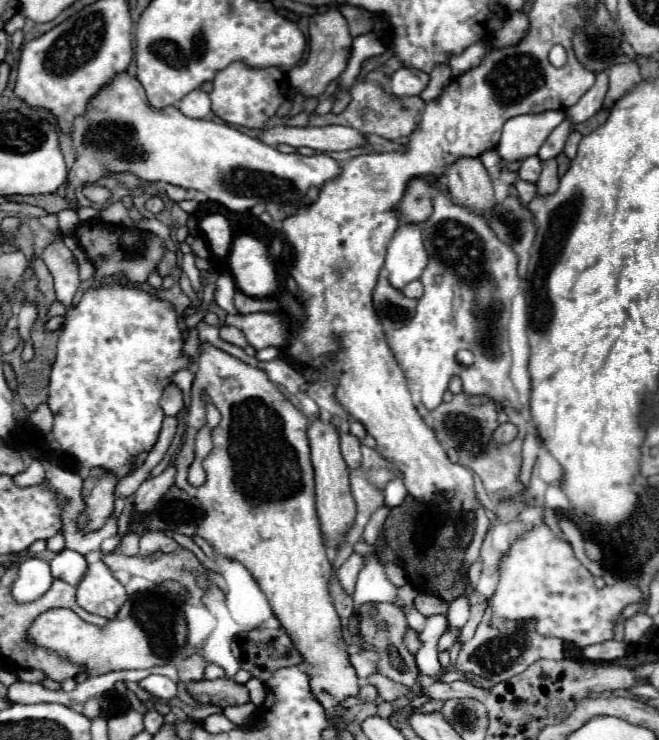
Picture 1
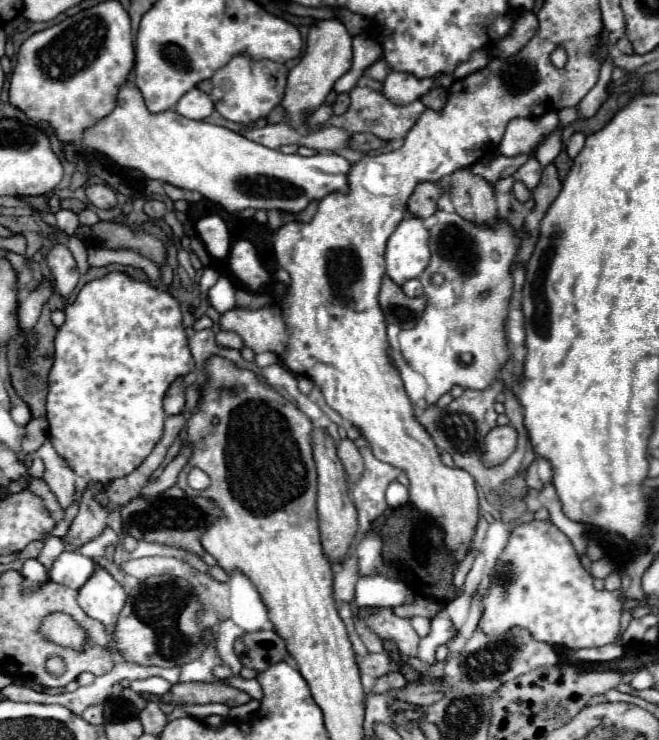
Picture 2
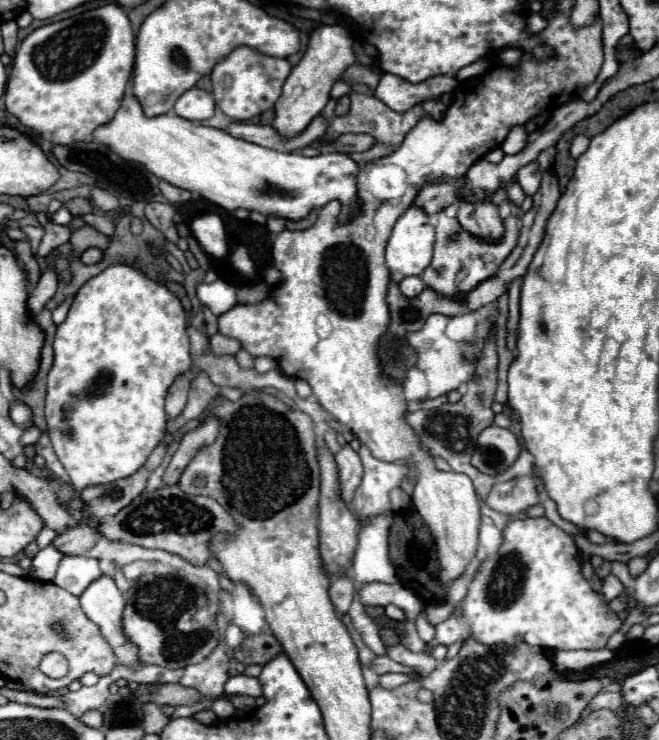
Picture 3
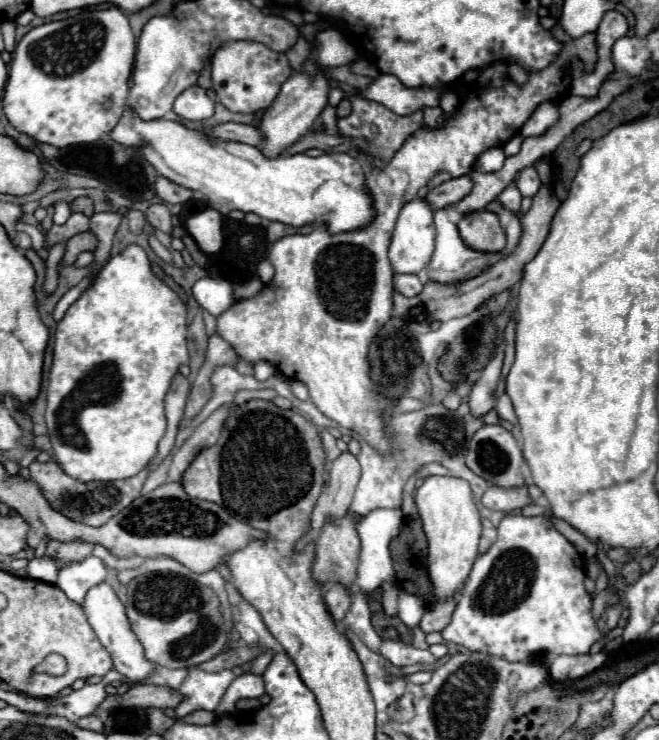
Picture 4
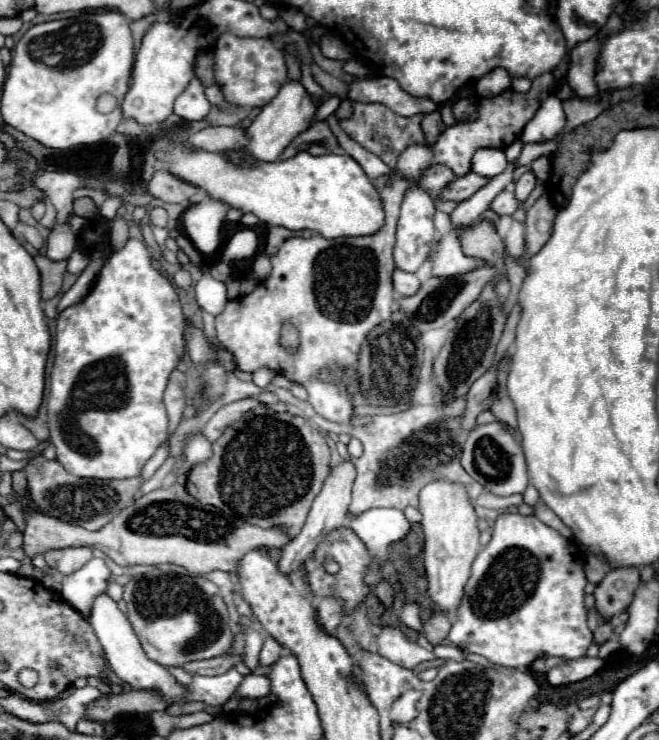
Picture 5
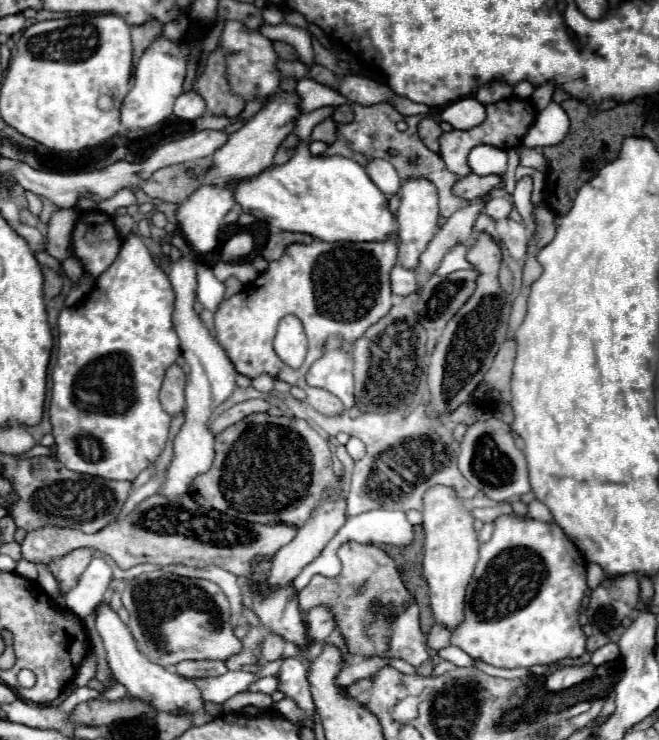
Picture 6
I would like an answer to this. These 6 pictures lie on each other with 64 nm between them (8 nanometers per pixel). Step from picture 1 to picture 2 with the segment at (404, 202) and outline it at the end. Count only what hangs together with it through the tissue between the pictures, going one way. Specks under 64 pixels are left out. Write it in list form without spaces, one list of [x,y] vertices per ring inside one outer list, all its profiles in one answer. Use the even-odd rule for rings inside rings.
[[[434,182],[418,184],[416,190],[414,190],[414,194],[408,200],[408,210],[414,216],[428,218],[428,216],[432,216],[438,210],[438,200],[442,196],[444,196],[444,188],[442,186],[434,184]]]

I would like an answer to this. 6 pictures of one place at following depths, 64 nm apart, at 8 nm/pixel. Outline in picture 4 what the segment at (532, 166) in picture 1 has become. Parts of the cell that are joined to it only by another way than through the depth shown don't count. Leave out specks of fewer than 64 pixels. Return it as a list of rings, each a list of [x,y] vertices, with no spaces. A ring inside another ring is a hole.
[[[530,166],[530,168],[524,168],[516,180],[516,188],[520,190],[522,196],[534,196],[540,188],[540,178],[536,174],[536,170]]]

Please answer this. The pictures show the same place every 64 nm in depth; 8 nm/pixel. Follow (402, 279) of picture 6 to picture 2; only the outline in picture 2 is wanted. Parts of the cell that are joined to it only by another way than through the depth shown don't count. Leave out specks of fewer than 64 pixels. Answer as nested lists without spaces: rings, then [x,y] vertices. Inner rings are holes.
[[[418,278],[406,280],[406,282],[402,284],[402,292],[404,292],[406,296],[422,296],[422,284],[420,284],[420,280],[418,280]]]

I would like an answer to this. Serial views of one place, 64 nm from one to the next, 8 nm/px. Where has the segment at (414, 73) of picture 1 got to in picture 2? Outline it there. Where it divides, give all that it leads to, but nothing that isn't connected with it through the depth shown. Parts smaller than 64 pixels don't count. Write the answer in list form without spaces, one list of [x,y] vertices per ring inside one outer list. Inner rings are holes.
[[[390,72],[384,80],[382,86],[382,94],[396,106],[404,106],[410,104],[414,100],[420,100],[424,94],[428,94],[432,88],[442,86],[442,88],[450,88],[450,84],[454,82],[452,76],[438,76],[438,78],[414,78],[410,74],[404,72]]]

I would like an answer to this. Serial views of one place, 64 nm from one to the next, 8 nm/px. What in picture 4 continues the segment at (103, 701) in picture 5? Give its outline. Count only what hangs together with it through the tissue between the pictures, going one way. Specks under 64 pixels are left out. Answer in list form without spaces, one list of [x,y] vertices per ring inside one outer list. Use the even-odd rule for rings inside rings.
[[[136,684],[126,694],[108,696],[96,710],[96,714],[104,710],[116,710],[116,708],[176,708],[182,696],[172,690],[170,686],[154,686],[154,684]]]

